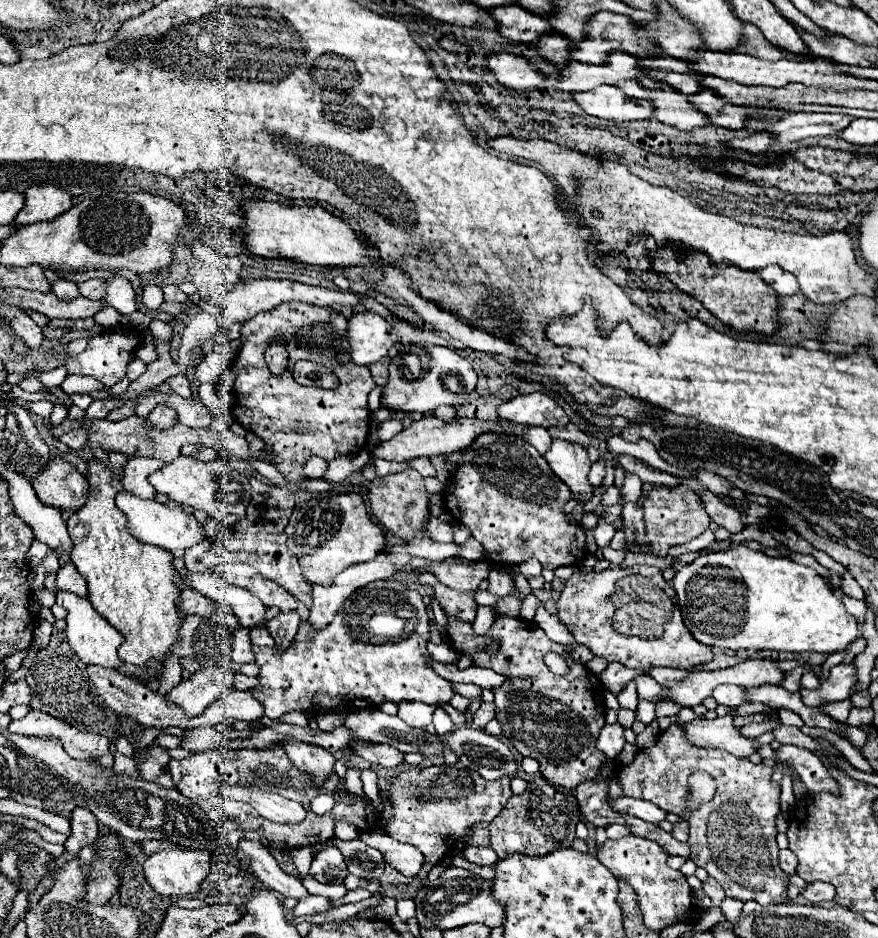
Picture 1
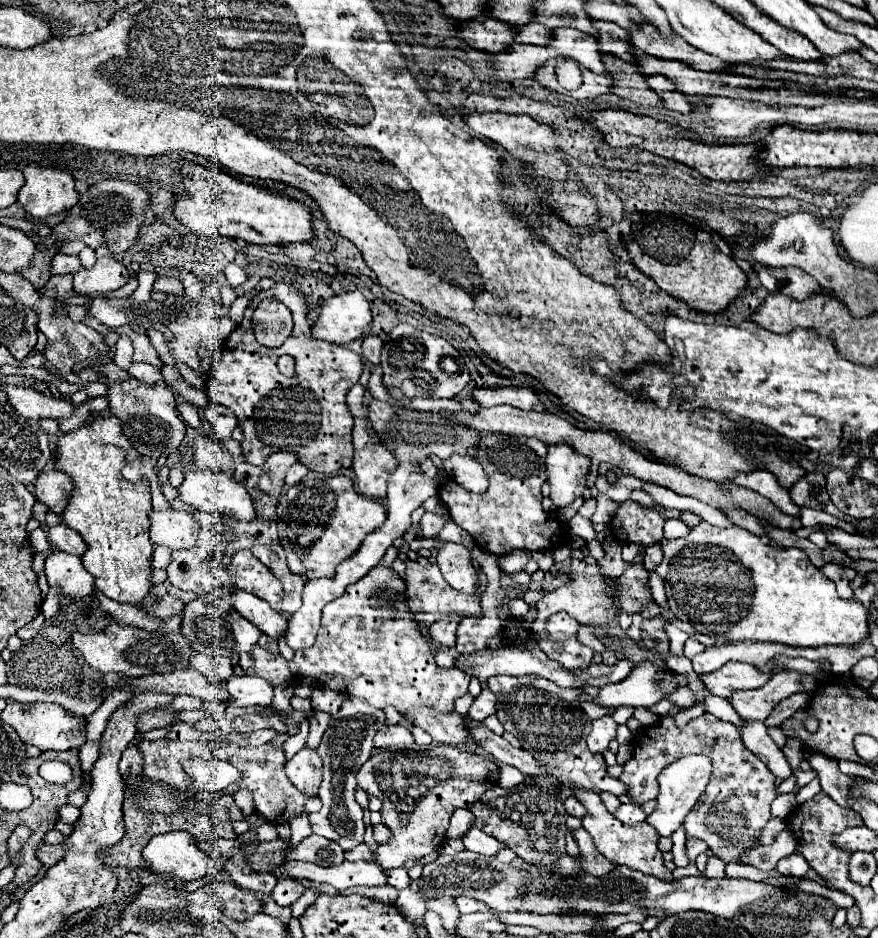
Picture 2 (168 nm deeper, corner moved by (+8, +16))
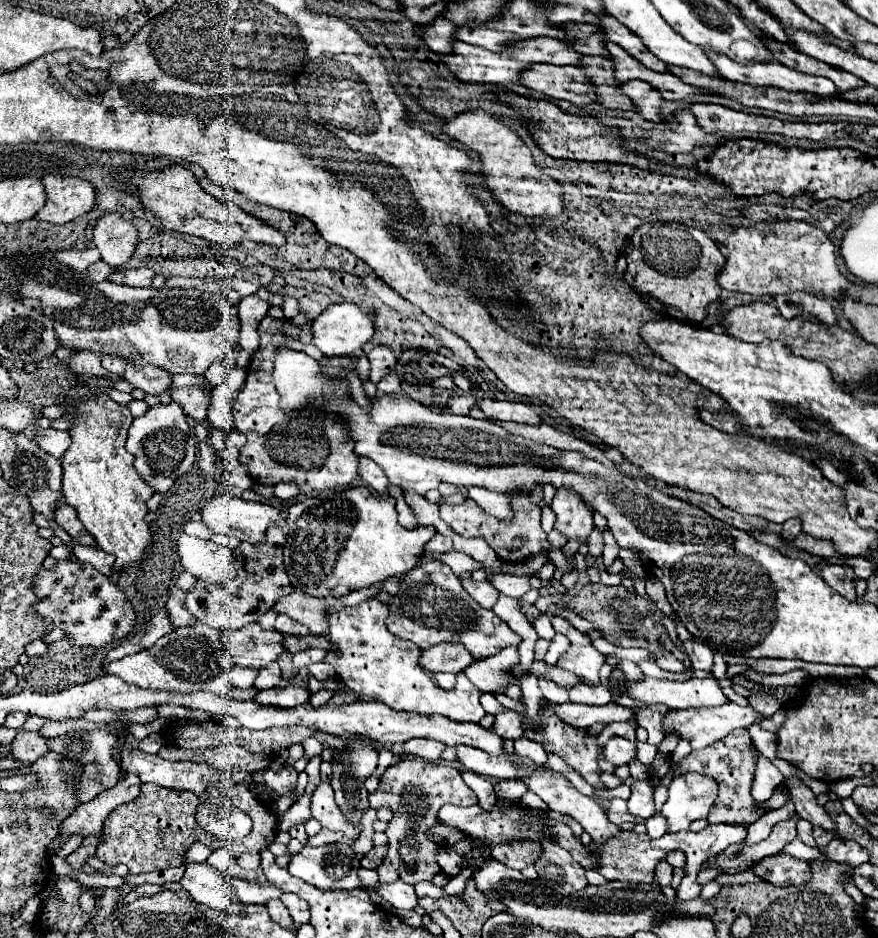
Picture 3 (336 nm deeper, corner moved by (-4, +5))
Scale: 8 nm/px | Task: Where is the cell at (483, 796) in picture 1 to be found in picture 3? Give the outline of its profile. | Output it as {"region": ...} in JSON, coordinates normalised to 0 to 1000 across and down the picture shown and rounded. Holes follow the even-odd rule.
{"region":[[[458,809],[444,816],[426,845],[421,845],[421,860],[444,862],[446,875],[442,877],[442,909],[437,920],[428,926],[433,939],[460,939],[474,943],[478,939],[490,939],[499,929],[499,905],[503,903],[492,892],[492,882],[501,880],[499,865],[503,858],[540,858],[544,856],[542,845],[528,835],[524,822],[515,816],[492,813],[483,809]]]}

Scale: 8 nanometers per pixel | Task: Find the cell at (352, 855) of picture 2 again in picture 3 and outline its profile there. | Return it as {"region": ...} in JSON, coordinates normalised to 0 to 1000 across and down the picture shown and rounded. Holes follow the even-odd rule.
{"region":[[[424,903],[424,907],[417,909],[417,914],[410,918],[410,922],[415,926],[428,926],[428,924],[433,924],[437,912],[440,912],[440,903]]]}

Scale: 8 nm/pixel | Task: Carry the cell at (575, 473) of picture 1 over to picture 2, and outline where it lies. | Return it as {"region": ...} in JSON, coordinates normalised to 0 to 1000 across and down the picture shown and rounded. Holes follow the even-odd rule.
{"region":[[[647,473],[624,475],[622,503],[626,516],[626,533],[633,542],[651,537],[667,520],[667,503],[672,490],[654,482]]]}

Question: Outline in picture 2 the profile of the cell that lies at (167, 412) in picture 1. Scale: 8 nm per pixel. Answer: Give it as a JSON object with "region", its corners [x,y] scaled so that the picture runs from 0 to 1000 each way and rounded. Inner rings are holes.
{"region":[[[149,402],[142,407],[128,407],[123,422],[125,439],[139,448],[139,465],[144,465],[162,486],[180,490],[182,486],[194,486],[203,480],[212,465],[212,452],[200,437],[198,418],[187,407],[169,412]]]}

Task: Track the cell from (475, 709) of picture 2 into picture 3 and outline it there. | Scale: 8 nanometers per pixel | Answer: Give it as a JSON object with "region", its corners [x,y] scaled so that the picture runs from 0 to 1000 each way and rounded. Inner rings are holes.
{"region":[[[574,756],[572,760],[567,760],[560,777],[572,788],[590,788],[597,781],[597,775],[595,775],[595,769],[592,769],[592,760],[588,760],[583,756]]]}

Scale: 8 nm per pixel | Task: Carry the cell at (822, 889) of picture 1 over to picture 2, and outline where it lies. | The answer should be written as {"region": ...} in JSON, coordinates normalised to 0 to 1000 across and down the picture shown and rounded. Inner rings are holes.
{"region":[[[909,908],[891,915],[884,923],[884,928],[888,932],[895,932],[895,934],[916,934],[920,930],[920,919],[916,917],[916,913],[911,913]]]}

